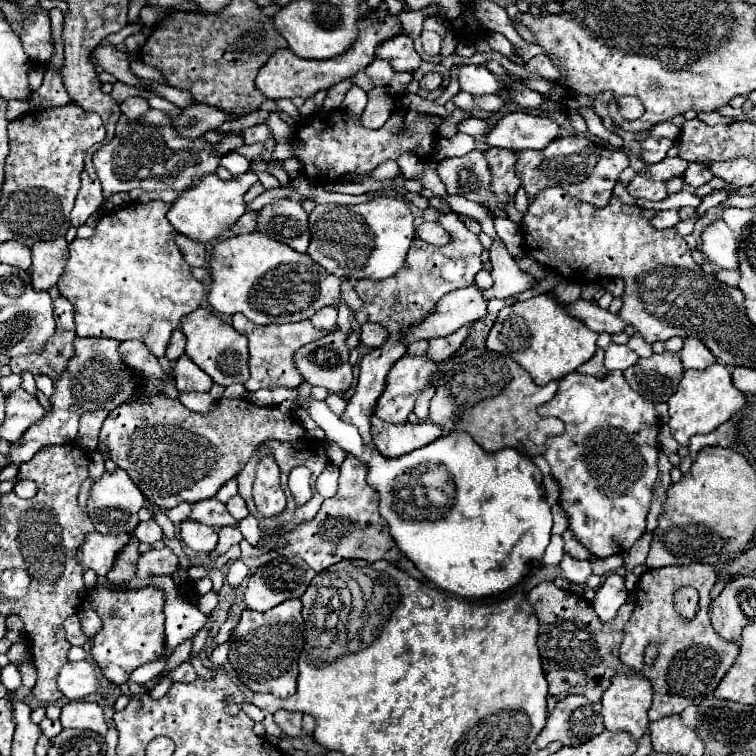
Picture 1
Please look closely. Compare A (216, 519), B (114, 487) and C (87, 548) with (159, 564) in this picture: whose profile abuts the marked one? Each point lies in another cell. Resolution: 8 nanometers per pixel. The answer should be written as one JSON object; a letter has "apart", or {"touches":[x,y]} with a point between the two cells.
{"A":"apart","B":"apart","C":"apart"}

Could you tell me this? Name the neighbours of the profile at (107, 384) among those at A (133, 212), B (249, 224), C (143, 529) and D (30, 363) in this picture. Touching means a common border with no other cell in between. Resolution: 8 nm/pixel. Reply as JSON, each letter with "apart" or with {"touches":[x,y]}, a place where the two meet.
{"A":{"touches":[99,336]},"B":"apart","C":"apart","D":{"touches":[69,359]}}

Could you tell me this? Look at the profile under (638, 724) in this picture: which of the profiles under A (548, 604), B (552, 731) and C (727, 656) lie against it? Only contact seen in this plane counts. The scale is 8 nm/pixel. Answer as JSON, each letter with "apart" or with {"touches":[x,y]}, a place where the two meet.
{"A":{"touches":[611,682]},"B":{"touches":[601,716]},"C":{"touches":[651,691]}}

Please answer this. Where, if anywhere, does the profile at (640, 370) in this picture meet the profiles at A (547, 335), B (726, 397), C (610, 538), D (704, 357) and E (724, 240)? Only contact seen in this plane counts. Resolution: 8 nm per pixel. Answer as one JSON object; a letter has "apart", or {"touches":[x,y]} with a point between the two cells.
{"A":"apart","B":{"touches":[677,386]},"C":{"touches":[635,390]},"D":{"touches":[681,361]},"E":"apart"}

